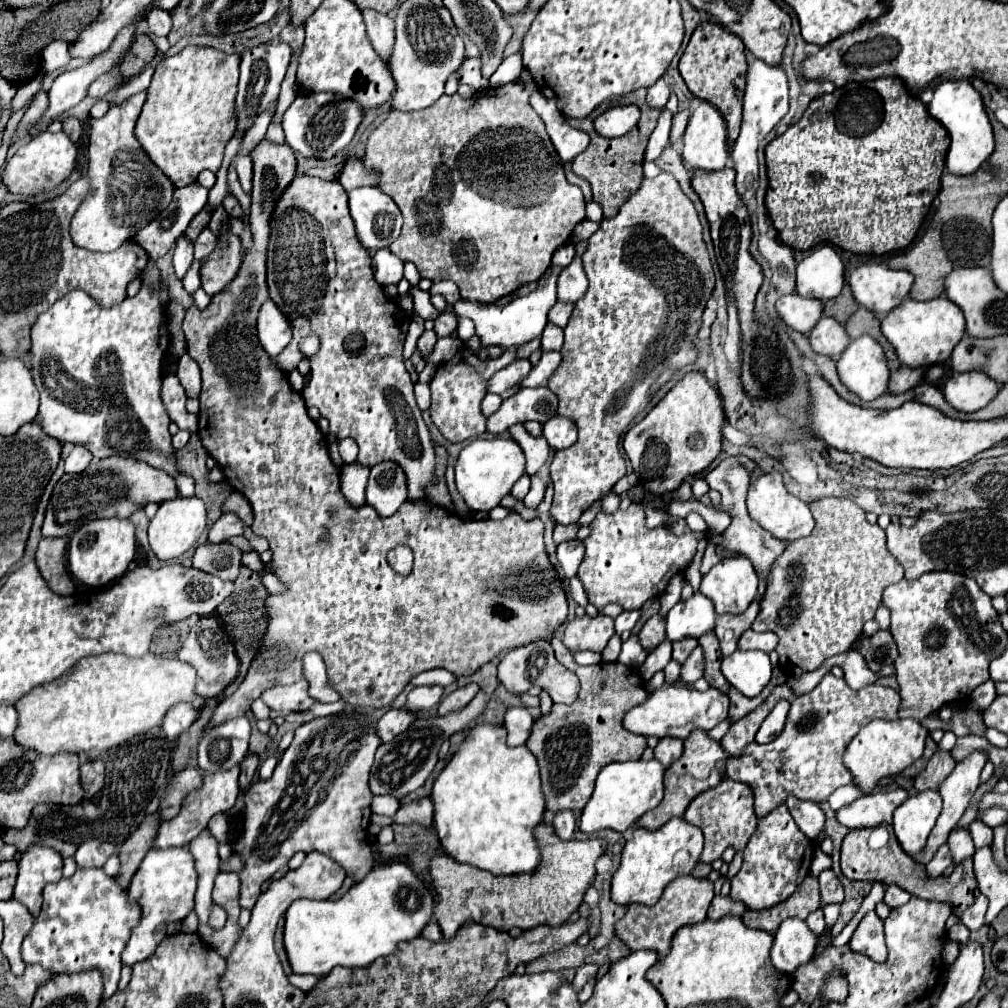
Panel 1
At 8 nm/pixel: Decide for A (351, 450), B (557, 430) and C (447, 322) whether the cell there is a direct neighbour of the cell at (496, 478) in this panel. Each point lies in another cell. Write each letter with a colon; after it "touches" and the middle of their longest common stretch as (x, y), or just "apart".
A: apart
B: apart
C: apart

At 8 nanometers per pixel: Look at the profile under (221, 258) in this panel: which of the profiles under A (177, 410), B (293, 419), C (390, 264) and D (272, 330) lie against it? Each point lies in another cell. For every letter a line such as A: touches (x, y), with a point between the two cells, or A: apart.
A: apart
B: touches (232, 281)
C: apart
D: apart

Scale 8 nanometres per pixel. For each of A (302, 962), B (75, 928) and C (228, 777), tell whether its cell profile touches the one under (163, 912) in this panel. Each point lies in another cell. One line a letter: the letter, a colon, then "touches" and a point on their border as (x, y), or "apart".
A: apart
B: touches (134, 927)
C: touches (168, 847)

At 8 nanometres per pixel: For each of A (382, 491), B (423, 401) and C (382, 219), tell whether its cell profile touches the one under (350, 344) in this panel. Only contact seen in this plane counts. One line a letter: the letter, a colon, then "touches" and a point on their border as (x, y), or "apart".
A: touches (399, 467)
B: touches (414, 399)
C: touches (354, 226)

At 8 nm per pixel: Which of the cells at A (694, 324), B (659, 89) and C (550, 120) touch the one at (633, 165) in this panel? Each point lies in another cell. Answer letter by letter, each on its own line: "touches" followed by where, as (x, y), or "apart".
A: touches (624, 201)
B: touches (648, 103)
C: touches (580, 130)

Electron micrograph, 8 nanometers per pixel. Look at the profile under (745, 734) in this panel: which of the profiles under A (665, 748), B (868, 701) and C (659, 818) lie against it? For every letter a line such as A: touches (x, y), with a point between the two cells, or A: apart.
A: apart
B: touches (742, 750)
C: touches (722, 747)

